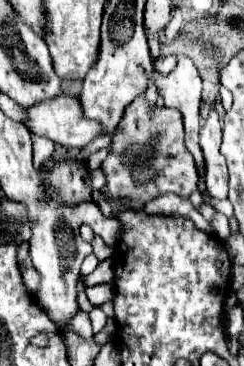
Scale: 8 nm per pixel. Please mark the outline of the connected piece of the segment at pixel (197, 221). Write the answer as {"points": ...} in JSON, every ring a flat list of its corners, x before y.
{"points":[[158,196,158,198,154,198,154,202,146,204,146,214,150,214,150,216,162,214,162,216,190,218,196,228,200,228,200,230,204,230,208,234,214,234,214,228,210,226,210,222,192,206,192,202,182,200,178,196]]}

